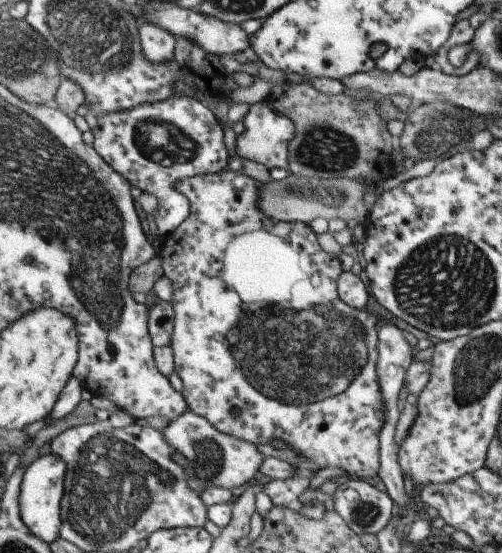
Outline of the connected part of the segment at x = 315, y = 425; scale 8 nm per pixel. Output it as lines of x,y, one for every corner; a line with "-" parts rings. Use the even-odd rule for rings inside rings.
226,169
225,171
216,173
216,174
206,174
206,176
194,176
192,178
186,178
182,180
178,180
176,184
178,192
181,192
183,195
186,195
191,201
191,213
187,216
187,218
182,222
178,227
174,230
170,231
168,234
165,234
163,240
163,246
159,251
160,257
162,259
162,268
164,269
165,276
169,279
172,285
172,303
175,308
175,328
172,339
172,348
175,354
175,372
180,374
180,378
182,378
184,383
183,395
185,399
189,402
190,409
194,411
197,415
202,416
202,418
206,418
214,428
218,428
220,432
224,432
224,434
230,434
230,436
236,436
236,438
240,438
240,440
244,440
244,442
250,442
250,444
269,444
274,439
281,440
286,448
290,448
293,451
298,452
300,456
302,456
302,460
296,468
298,468
299,472
294,472
294,476
290,476
290,478
286,478
286,480
282,479
274,479
269,483
266,483
263,487
263,492
266,492
268,496
273,500
273,504
275,506
282,506
282,508
290,508
294,511
300,510
302,508
303,502
301,501
301,496
305,494
308,490
308,486
310,486
310,482
312,482
312,478
314,478
314,473
317,470
321,470
322,468
328,466
336,466
344,470
345,478
346,477
358,477
358,478
372,478
375,476
379,476
379,472
381,471
381,432
384,430
386,426
386,419
389,417
386,416
386,400
385,396
382,393
381,388
381,378
378,376
377,364
379,359
379,327
380,320
378,320
378,316
374,316
370,314
370,312
365,309
355,309
354,307
346,304
345,300
342,300
342,297
339,295
339,279
345,272
342,262
339,259
339,256
334,256
320,244
318,244
318,236
316,236
316,232
312,230
309,224
304,222
284,222
282,220
276,221
276,218
270,218
270,216
266,216
262,210
260,210
260,188
264,186
264,184
253,180
252,178
245,176
239,171
232,171
230,169

